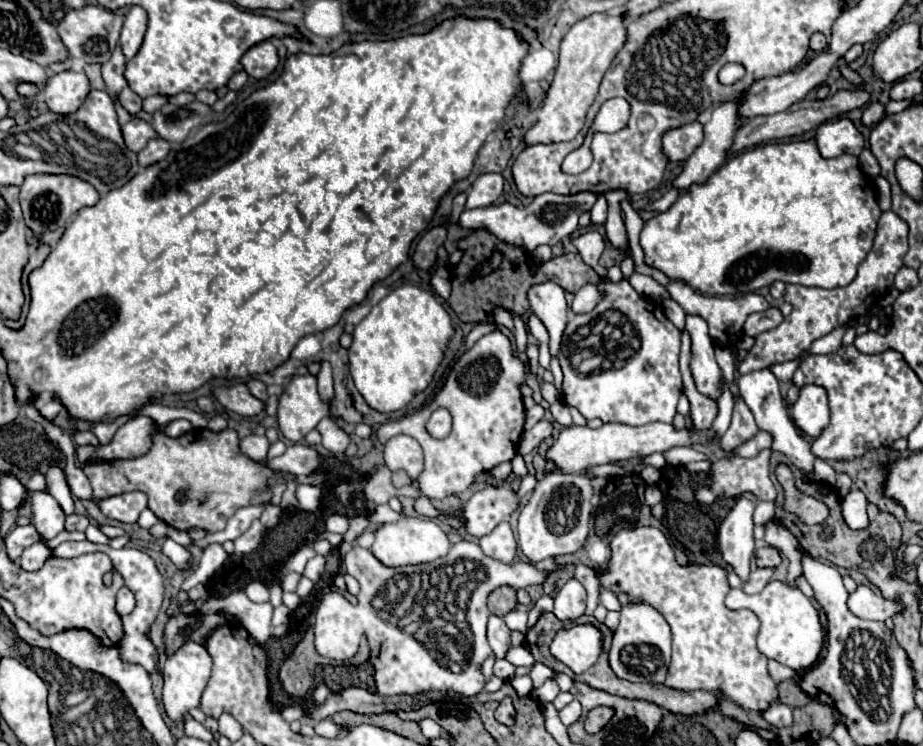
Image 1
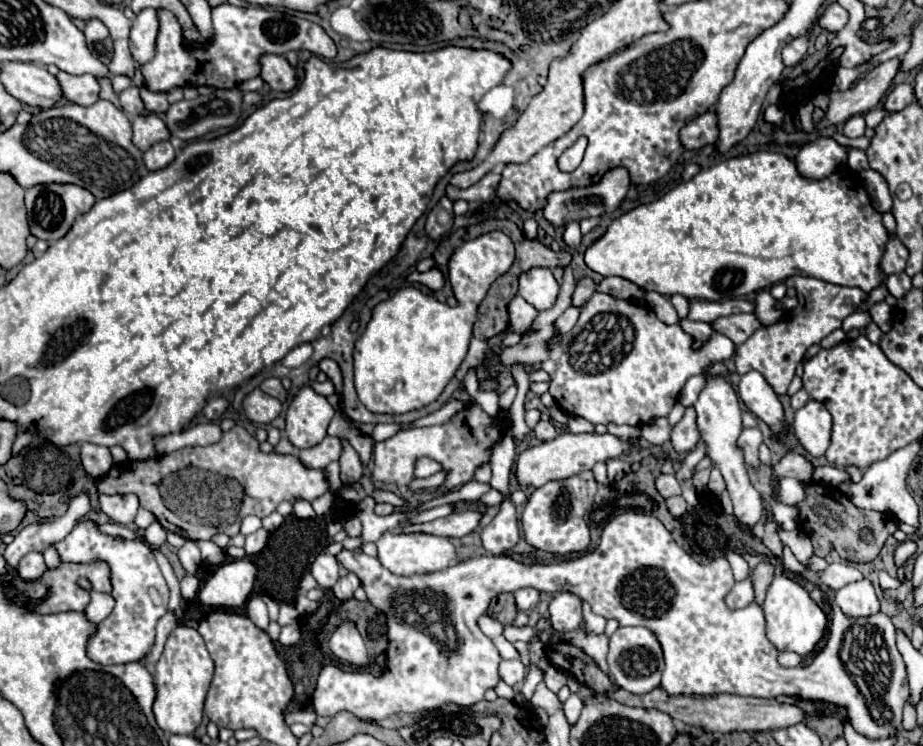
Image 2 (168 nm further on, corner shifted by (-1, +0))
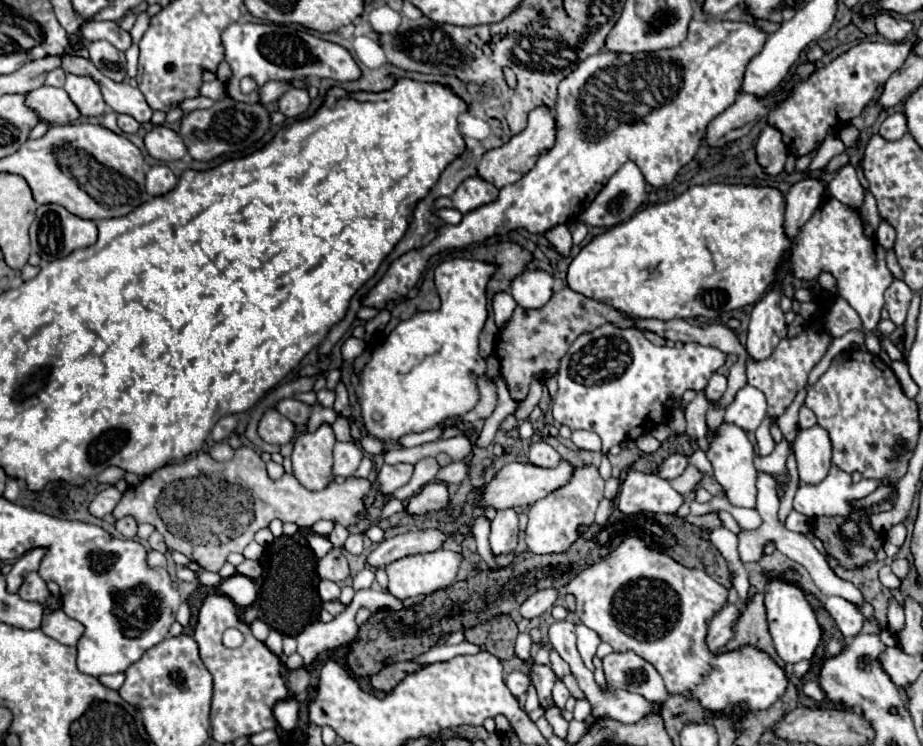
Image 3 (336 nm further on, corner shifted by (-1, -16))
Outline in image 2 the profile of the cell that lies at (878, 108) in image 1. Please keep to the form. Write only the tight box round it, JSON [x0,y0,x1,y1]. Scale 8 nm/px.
[845,116,865,138]

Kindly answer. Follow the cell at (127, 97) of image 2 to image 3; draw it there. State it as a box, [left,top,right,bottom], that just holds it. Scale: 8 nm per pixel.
[117,114,139,134]

